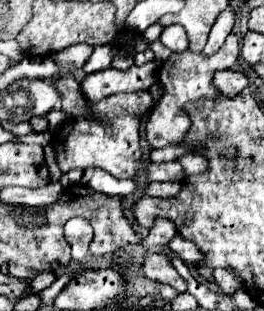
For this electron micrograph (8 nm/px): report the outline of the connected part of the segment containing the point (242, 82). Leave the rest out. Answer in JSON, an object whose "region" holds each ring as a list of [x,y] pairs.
{"region":[[[226,69],[226,71],[214,73],[212,83],[214,83],[214,87],[216,87],[222,95],[226,95],[226,97],[236,97],[236,95],[248,85],[248,79],[246,79],[246,75],[240,73],[240,71]]]}

